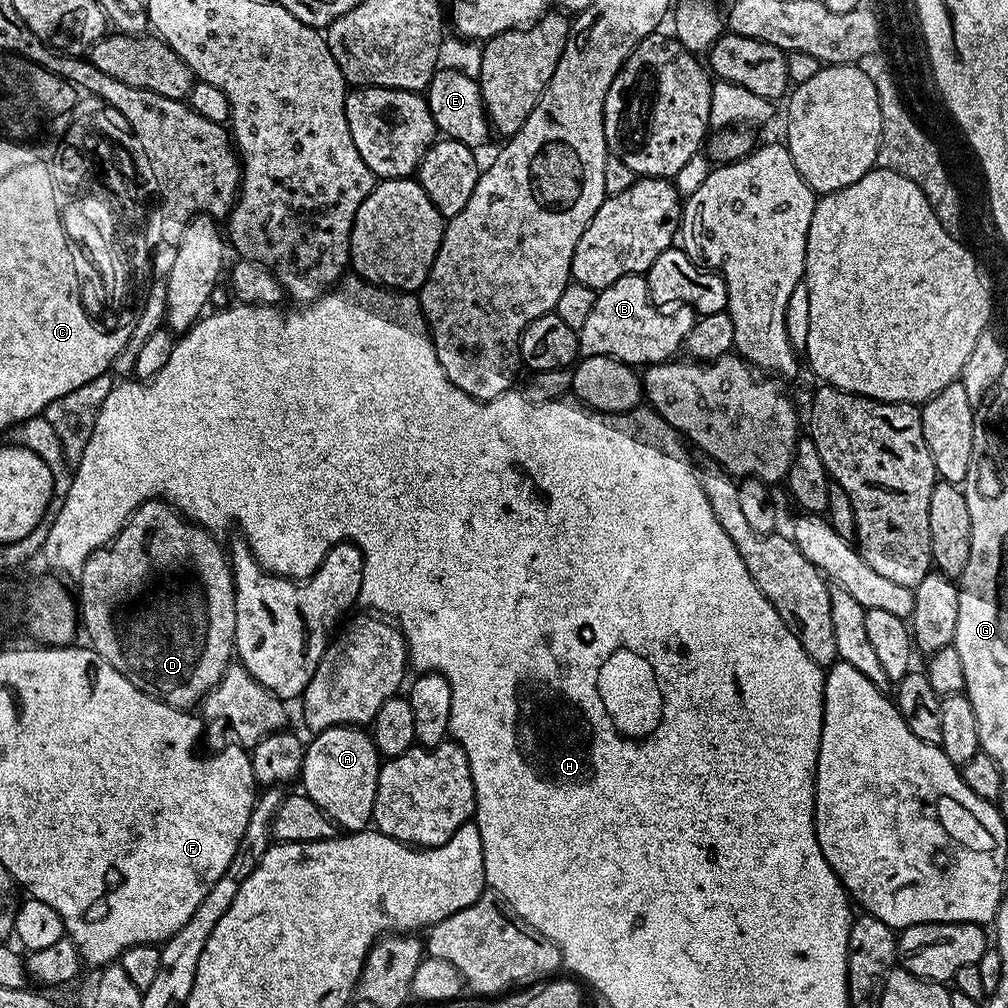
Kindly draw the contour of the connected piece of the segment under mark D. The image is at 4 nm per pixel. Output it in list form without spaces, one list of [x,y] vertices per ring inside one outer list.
[[[163,499],[148,500],[140,504],[138,510],[132,512],[132,516],[122,526],[115,540],[109,544],[103,544],[98,550],[94,550],[86,558],[82,570],[78,573],[80,580],[80,596],[78,592],[78,616],[82,621],[82,628],[88,631],[87,643],[95,648],[103,660],[110,662],[118,674],[122,674],[138,690],[142,690],[147,696],[153,696],[164,704],[175,708],[192,710],[203,701],[210,689],[224,677],[224,671],[234,660],[236,647],[236,583],[232,580],[232,565],[229,557],[220,549],[220,544],[215,535],[208,529],[192,523],[185,516],[180,515],[171,504]]]

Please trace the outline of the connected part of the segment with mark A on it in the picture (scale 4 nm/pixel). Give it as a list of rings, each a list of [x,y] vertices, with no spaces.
[[[363,727],[327,728],[307,741],[299,783],[305,796],[345,833],[363,832],[372,824],[374,794],[382,757],[371,735]]]

